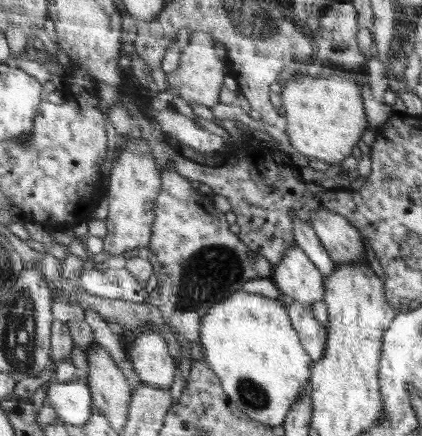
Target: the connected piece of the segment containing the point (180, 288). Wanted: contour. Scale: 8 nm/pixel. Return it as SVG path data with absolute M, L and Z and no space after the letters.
M169 169L165 173L160 195L156 199L155 215L152 241L142 250L143 256L152 265L153 274L157 275L158 285L154 289L157 299L153 301L153 305L159 309L166 324L180 335L186 345L193 348L194 355L203 358L201 323L213 305L227 300L233 293L240 292L249 281L271 277L274 267L268 258L250 250L237 233L233 233L233 224L229 224L230 212L221 209L221 205L217 205L217 201L213 200L213 195L201 192L201 189L197 188L197 181L177 173L175 169Z

